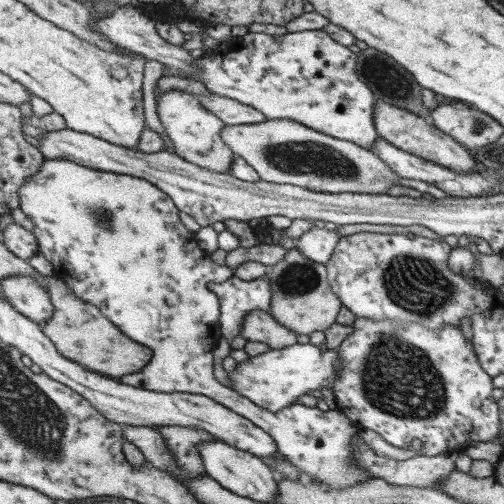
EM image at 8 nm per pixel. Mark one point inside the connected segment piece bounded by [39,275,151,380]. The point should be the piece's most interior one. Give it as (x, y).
(79, 331)

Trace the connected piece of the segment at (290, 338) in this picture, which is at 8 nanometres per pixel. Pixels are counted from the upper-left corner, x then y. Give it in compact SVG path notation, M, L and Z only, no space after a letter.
M253 310L243 316L239 335L248 341L264 342L271 350L291 346L297 338L297 334L282 327L270 313L261 310Z

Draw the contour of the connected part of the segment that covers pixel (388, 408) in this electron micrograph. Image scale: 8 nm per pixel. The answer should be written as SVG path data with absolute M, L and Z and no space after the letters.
M356 317L351 326L352 332L337 347L341 368L331 389L337 410L356 425L357 430L372 430L395 448L407 447L409 441L417 438L421 440L420 456L459 453L467 441L495 439L499 421L497 401L491 397L492 377L483 372L473 352L473 341L464 339L459 327L443 324L437 332L431 332L415 322L399 328L391 320L375 322Z

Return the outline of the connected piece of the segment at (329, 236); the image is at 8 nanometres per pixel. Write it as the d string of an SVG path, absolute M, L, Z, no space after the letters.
M338 226L335 230L317 228L304 232L295 240L294 248L307 260L317 264L325 264L329 261L330 253L337 241L341 239Z

